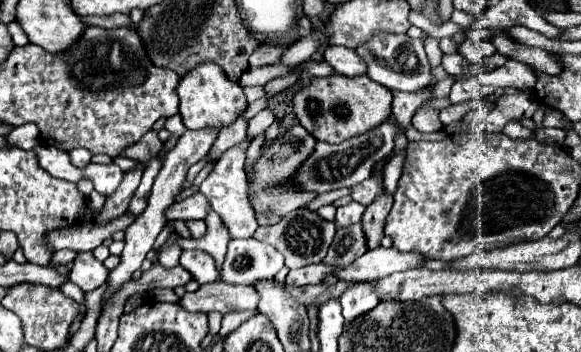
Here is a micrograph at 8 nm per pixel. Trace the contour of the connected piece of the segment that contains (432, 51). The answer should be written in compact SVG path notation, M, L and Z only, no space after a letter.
M426 38L424 48L426 48L426 54L430 58L430 64L438 66L442 62L442 56L444 56L442 50L440 50L440 40L438 38Z

